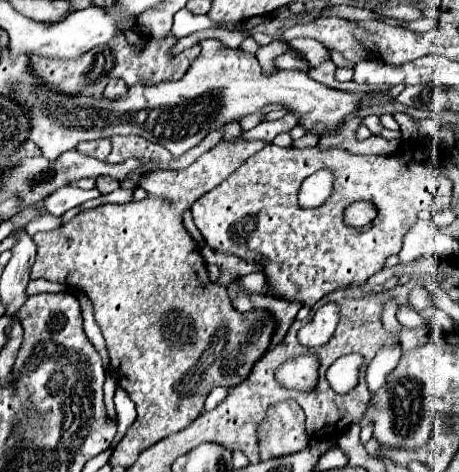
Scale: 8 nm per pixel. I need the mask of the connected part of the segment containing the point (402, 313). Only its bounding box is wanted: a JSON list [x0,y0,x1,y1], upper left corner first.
[396,305,426,327]

